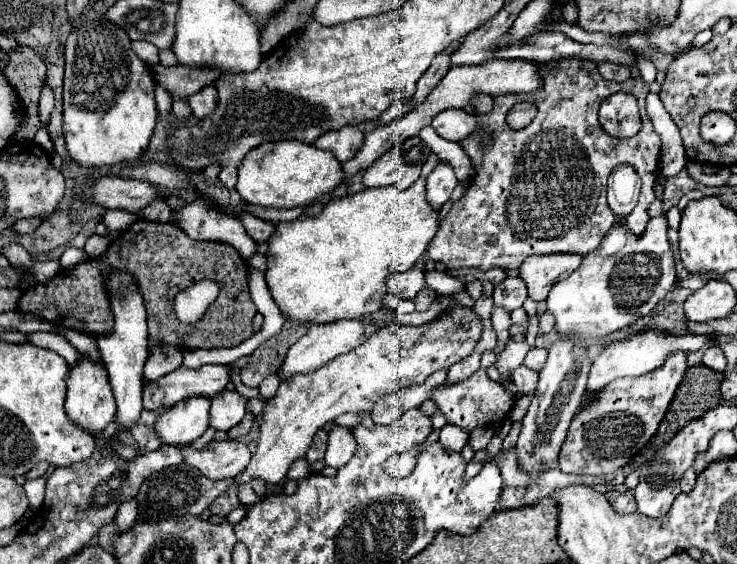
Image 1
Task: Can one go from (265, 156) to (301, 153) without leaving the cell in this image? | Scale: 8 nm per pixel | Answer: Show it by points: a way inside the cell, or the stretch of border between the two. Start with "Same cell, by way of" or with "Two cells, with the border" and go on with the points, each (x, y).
Same cell, by way of (303, 160)

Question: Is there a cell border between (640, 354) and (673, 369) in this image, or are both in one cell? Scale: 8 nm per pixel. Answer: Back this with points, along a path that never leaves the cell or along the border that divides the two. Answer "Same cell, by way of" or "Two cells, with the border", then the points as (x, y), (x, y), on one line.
Two cells, with the border (594, 394), (616, 379), (644, 376), (660, 368), (673, 354), (688, 355)

